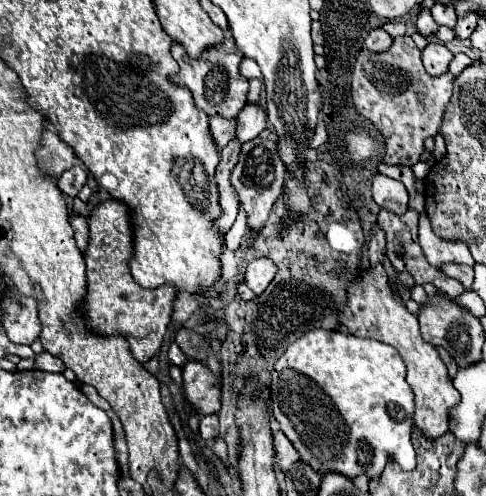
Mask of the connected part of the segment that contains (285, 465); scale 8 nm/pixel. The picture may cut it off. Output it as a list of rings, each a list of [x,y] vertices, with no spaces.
[[[282,431],[274,433],[274,451],[276,451],[276,463],[282,471],[288,471],[300,459],[298,451],[292,447],[292,443],[286,439]]]

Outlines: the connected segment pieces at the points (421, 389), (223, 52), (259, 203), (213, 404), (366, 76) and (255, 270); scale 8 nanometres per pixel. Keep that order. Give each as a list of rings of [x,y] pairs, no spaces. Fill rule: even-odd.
[[[380,267],[368,269],[362,273],[364,281],[354,281],[348,289],[348,317],[340,317],[340,323],[348,327],[348,331],[356,337],[370,337],[378,339],[390,347],[394,347],[404,365],[408,367],[408,385],[416,395],[416,415],[414,423],[422,431],[426,439],[438,439],[448,433],[448,417],[452,407],[460,403],[460,393],[454,389],[448,371],[438,357],[438,351],[426,343],[418,329],[418,319],[394,297],[388,275]],[[364,283],[364,285],[362,285]]]
[[[228,37],[220,47],[214,47],[212,51],[206,51],[202,59],[192,59],[188,53],[174,43],[172,45],[172,57],[180,65],[180,73],[170,77],[176,85],[182,85],[190,89],[194,103],[198,109],[202,109],[206,115],[220,115],[224,119],[234,119],[238,111],[246,105],[246,93],[248,93],[248,81],[240,77],[238,65],[242,61],[240,51],[236,51],[236,45],[232,43],[232,37]]]
[[[256,137],[256,139],[252,139],[252,141],[242,145],[238,163],[232,169],[232,173],[230,173],[230,183],[232,183],[232,187],[234,187],[236,195],[238,195],[240,207],[246,211],[248,233],[250,233],[252,239],[256,239],[260,235],[260,227],[266,225],[270,209],[278,201],[278,197],[282,193],[284,175],[286,175],[284,163],[276,155],[276,141]]]
[[[188,361],[182,369],[186,399],[198,409],[200,415],[210,415],[220,411],[222,403],[222,375],[212,373],[202,361]]]
[[[404,35],[396,37],[392,47],[384,53],[360,53],[352,71],[352,101],[358,113],[370,119],[386,141],[384,163],[398,163],[412,167],[424,153],[424,141],[434,137],[444,119],[444,111],[452,97],[454,75],[444,73],[440,77],[430,75],[420,57],[416,43]]]
[[[258,257],[248,263],[244,281],[256,295],[260,295],[268,287],[268,283],[274,279],[274,275],[276,275],[274,261],[268,257]]]

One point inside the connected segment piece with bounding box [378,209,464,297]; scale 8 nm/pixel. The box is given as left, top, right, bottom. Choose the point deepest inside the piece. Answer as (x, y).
(402, 248)

